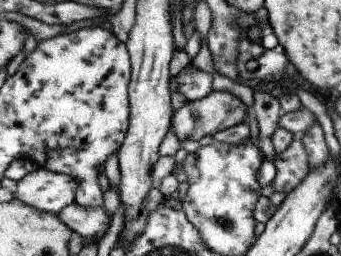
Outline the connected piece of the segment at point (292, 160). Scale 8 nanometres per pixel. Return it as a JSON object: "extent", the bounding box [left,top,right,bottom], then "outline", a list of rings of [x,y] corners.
{"extent":[271,139,310,194],"outline":[[[295,139],[286,151],[277,153],[272,161],[276,176],[271,182],[280,193],[291,194],[310,173],[309,152],[303,139]]]}

